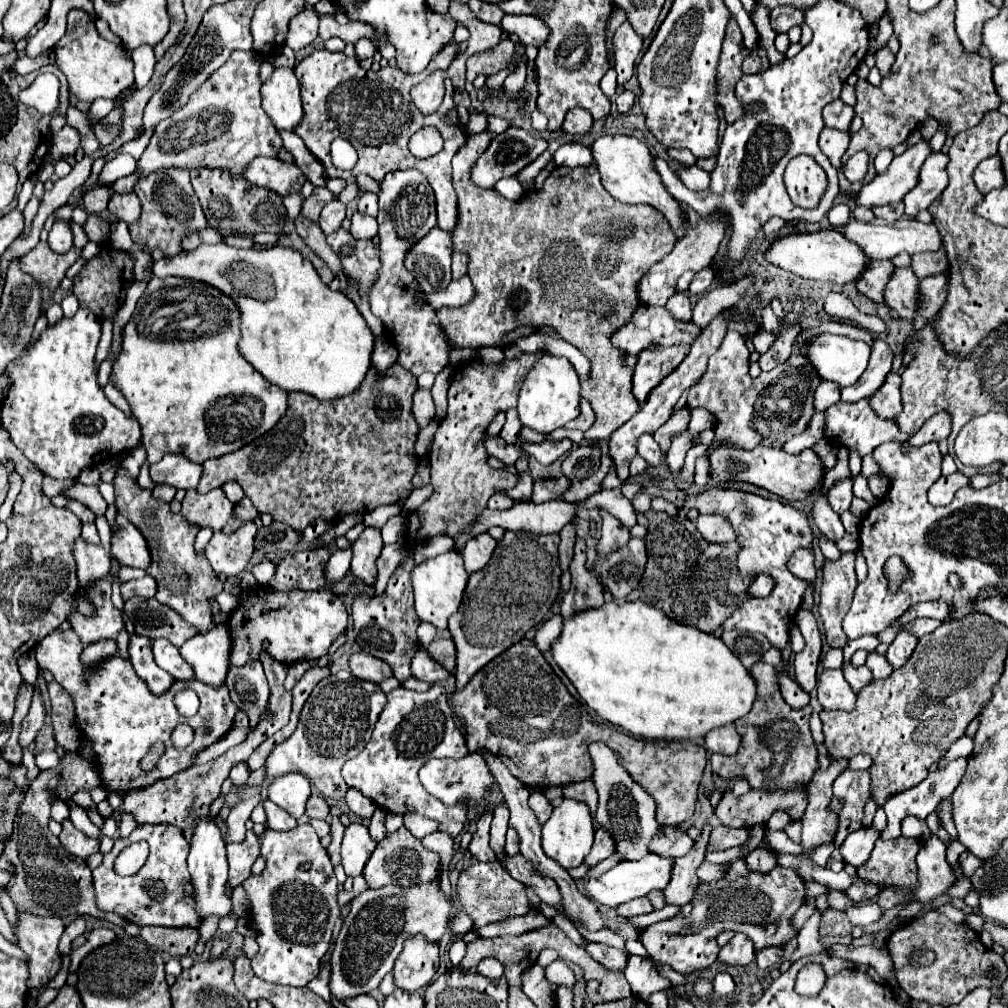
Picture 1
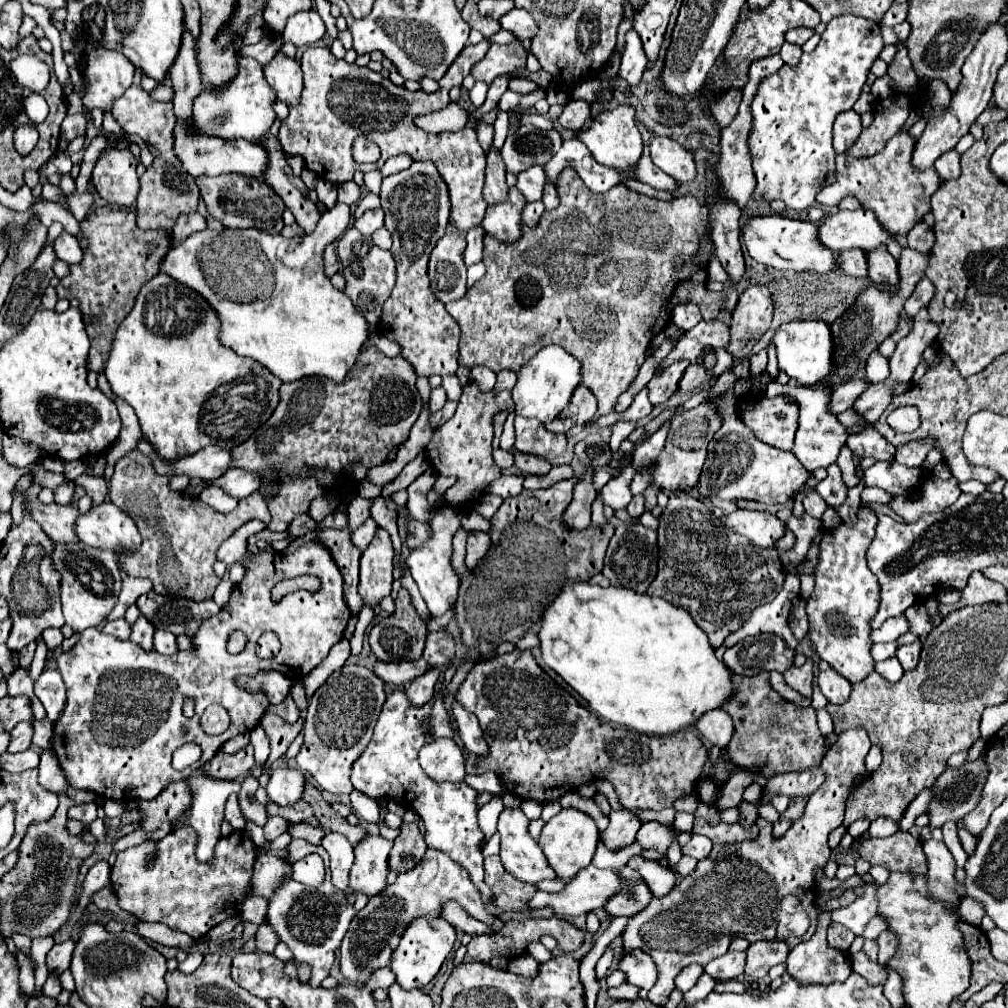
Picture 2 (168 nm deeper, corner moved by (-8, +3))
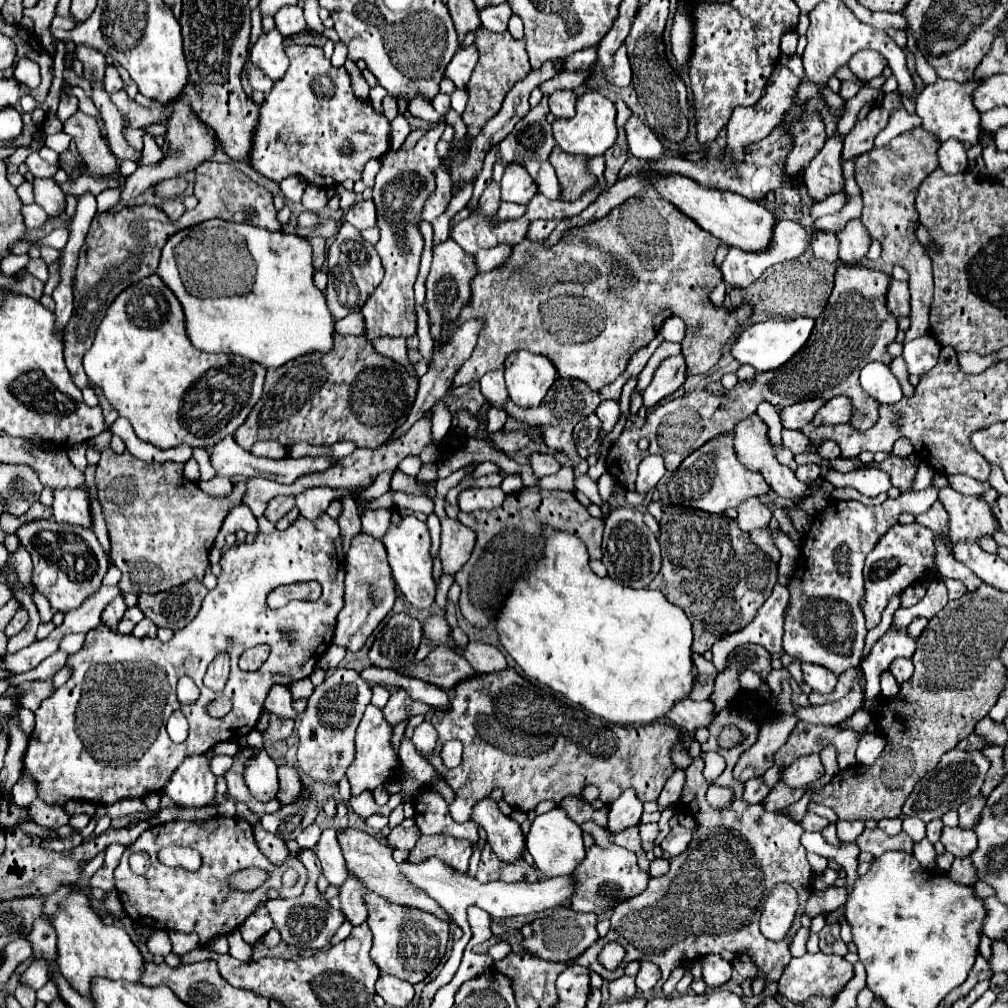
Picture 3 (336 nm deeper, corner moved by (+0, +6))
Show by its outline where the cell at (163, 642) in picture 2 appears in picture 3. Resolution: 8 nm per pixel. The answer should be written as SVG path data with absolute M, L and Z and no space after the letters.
M143 618L143 620L133 628L133 636L137 636L137 638L145 638L145 636L155 638L155 634L157 634L157 626L155 626L149 618Z

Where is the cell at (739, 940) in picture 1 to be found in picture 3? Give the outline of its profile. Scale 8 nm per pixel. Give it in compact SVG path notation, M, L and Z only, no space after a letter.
M709 954L703 958L703 980L707 986L717 988L731 978L731 964L723 960L719 954Z

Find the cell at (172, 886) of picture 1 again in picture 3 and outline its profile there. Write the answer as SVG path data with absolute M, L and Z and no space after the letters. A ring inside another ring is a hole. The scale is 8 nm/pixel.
M215 816L209 820L201 822L185 822L185 820L175 820L175 822L165 822L151 826L145 830L135 844L131 844L123 856L119 866L115 868L115 890L121 898L125 914L139 926L153 928L153 930L177 930L177 932L195 932L201 940L201 946L207 946L213 938L225 936L239 928L247 916L251 916L261 904L269 900L267 892L273 888L279 892L279 898L295 898L303 892L303 886L307 882L307 870L305 866L293 858L287 860L281 866L275 866L263 856L263 852L257 848L253 840L253 826L243 820L243 818L223 818ZM163 846L189 846L201 854L201 868L197 872L187 872L183 868L167 868L159 864L157 852ZM135 852L145 852L151 858L151 866L145 874L135 874L129 866L129 856ZM259 867L272 873L271 878L259 886L253 892L231 892L229 890L229 874L243 870L243 868ZM287 868L295 868L301 874L299 880L293 888L283 888L281 876Z

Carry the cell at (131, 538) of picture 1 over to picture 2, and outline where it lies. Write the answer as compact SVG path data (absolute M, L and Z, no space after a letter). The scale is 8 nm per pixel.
M111 501L93 507L89 515L79 515L75 531L85 545L109 549L115 555L129 553L141 543L141 533L135 521Z

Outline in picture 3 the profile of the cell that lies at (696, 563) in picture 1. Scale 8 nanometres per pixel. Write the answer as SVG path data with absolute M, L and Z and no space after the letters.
M667 504L667 506L665 506L665 512L663 512L663 518L661 518L661 522L659 522L659 526L661 526L659 544L661 544L663 566L661 566L659 574L655 576L655 580L649 584L649 588L661 590L661 592L665 594L665 598L667 598L671 604L679 606L679 608L691 618L691 622L693 622L693 652L695 652L695 654L707 652L707 650L711 650L713 642L721 640L721 638L727 636L727 634L733 634L733 632L745 628L745 626L755 618L759 606L763 606L763 602L769 598L773 586L777 584L777 562L773 562L763 550L759 550L759 548L749 540L749 534L741 532L739 526L737 526L737 522L731 520L727 514L705 514L705 512L701 512L701 510L689 510L689 508L683 508L683 506L669 506L669 504Z

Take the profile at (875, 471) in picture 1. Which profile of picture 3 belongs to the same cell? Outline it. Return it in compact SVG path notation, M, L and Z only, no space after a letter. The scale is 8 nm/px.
M865 468L865 470L847 472L847 474L829 470L823 478L833 484L833 486L837 486L837 488L853 486L853 488L857 488L863 496L869 496L869 498L873 498L873 496L877 496L877 494L881 494L881 492L887 492L887 490L891 488L891 478L889 478L889 474L885 474L885 472L879 470L879 468Z

